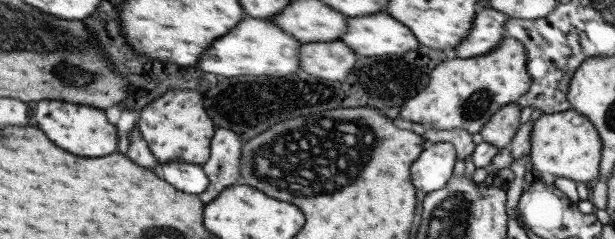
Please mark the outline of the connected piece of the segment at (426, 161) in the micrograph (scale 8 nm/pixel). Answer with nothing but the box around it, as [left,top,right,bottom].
[411,142,458,194]

